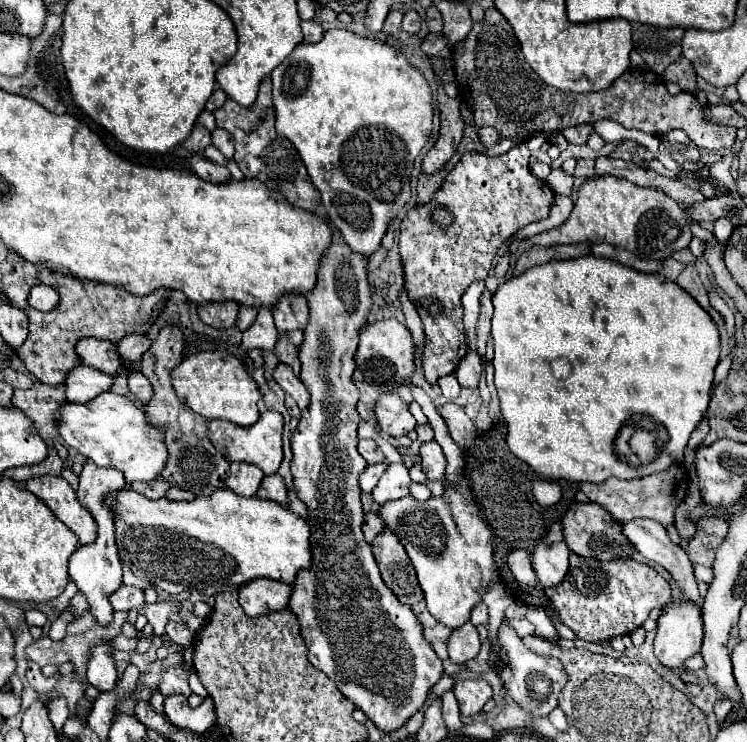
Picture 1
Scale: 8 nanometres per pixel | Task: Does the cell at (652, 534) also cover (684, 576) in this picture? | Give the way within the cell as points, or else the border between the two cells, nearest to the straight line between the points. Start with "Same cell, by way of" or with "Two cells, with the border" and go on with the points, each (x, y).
Same cell, by way of (668, 553)

